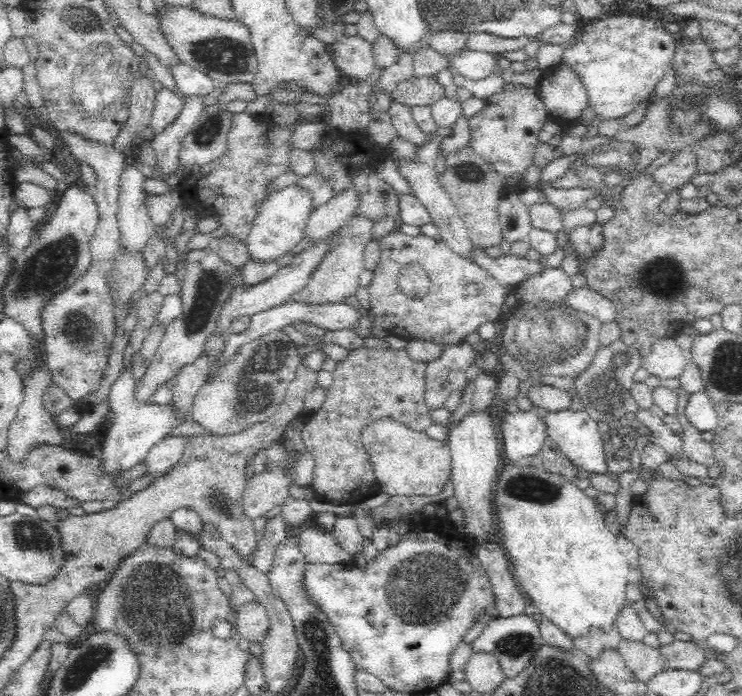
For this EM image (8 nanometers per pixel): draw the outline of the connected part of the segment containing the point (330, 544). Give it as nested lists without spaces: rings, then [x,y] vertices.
[[[304,524],[294,532],[307,563],[338,565],[353,562],[353,558],[338,546],[332,532],[316,530]]]

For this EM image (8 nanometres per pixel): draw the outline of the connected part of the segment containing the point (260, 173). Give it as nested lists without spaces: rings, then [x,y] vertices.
[[[234,113],[224,155],[180,180],[176,190],[180,192],[183,202],[201,212],[200,218],[218,216],[219,226],[224,228],[225,234],[245,240],[261,202],[266,198],[266,181],[289,171],[291,151],[288,150],[288,142],[293,128],[278,128],[268,115]]]

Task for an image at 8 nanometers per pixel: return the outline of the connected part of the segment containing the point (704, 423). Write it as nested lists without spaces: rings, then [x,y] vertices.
[[[696,392],[689,395],[685,415],[696,430],[701,433],[710,432],[719,422],[715,405],[716,403],[705,392]]]

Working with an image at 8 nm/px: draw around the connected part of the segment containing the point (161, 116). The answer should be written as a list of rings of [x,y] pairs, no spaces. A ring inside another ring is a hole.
[[[163,88],[155,95],[155,105],[148,127],[152,132],[160,134],[178,120],[184,108],[184,100],[170,89]]]

